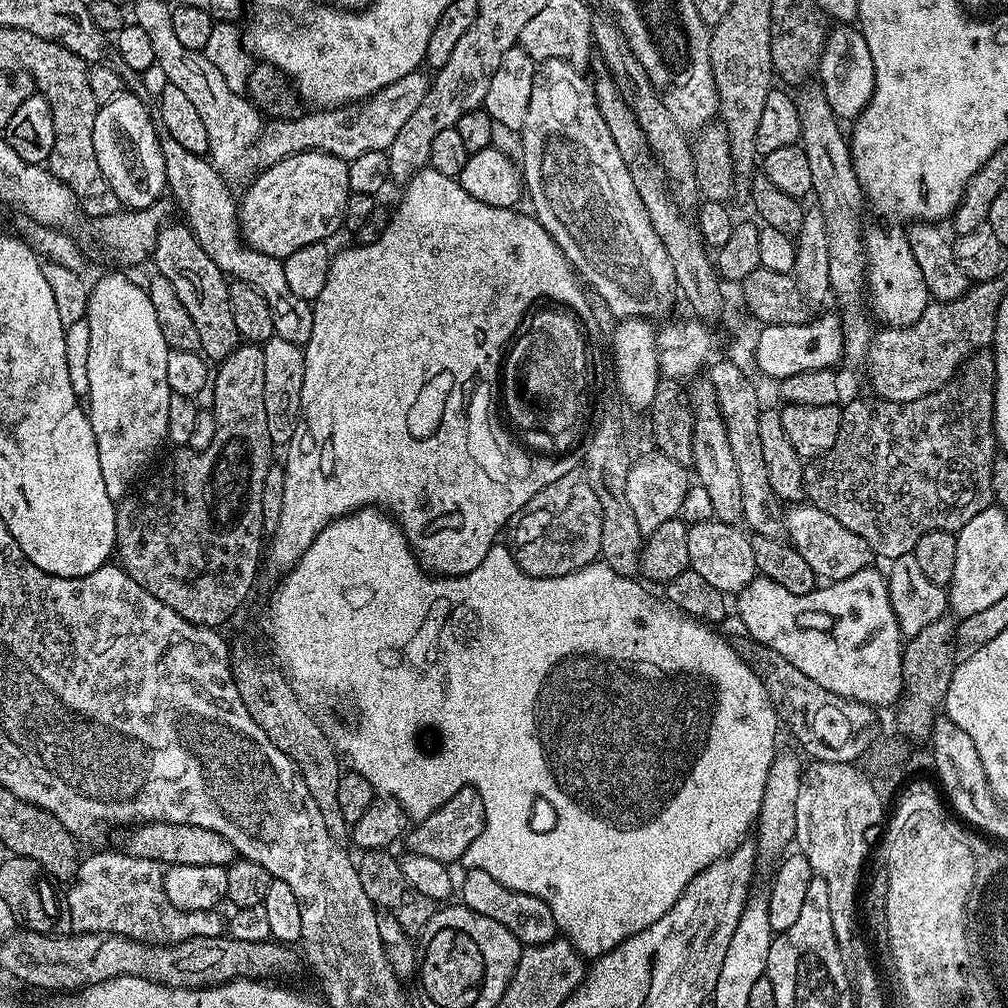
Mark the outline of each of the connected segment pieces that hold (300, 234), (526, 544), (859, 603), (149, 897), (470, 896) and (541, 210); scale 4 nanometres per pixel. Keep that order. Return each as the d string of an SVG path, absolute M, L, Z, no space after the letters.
M299 152L290 158L282 158L276 164L267 165L263 169L265 172L247 185L249 188L245 190L244 197L241 195L238 200L240 234L244 243L262 254L270 254L284 261L290 254L294 254L294 250L302 250L302 246L331 241L331 236L339 228L345 227L344 211L350 182L348 165L349 161L329 152Z
M577 470L562 474L558 482L550 482L550 486L538 490L538 494L534 494L520 515L515 517L510 528L510 547L516 565L531 576L554 578L597 563L602 516L602 506L585 473Z
M876 566L858 570L845 580L834 580L817 587L810 594L790 594L790 590L778 586L770 578L757 575L738 593L740 599L740 620L755 643L763 644L770 651L776 651L802 670L809 678L834 694L866 703L883 710L887 704L895 705L904 690L902 658L905 641L894 618L894 606L890 606L888 582L883 571Z
M122 850L116 852L96 852L93 856L88 856L79 861L76 875L74 879L67 885L68 896L66 892L66 920L67 923L72 923L71 931L77 932L98 932L110 936L125 936L130 940L142 940L146 944L177 944L183 940L190 938L198 938L199 936L223 936L226 932L225 917L219 916L219 911L216 910L182 910L178 906L174 906L174 902L170 902L166 898L166 890L164 889L164 868L156 864L153 860L144 858L134 858L127 856Z
M467 869L463 873L464 881L459 881L458 896L461 896L463 907L482 914L482 918L494 918L494 922L506 926L514 938L520 940L521 945L549 944L557 939L558 929L554 922L554 914L550 914L550 906L542 902L534 894L526 894L518 890L510 890L510 886L502 886L498 878L486 874L486 870Z
M545 60L537 67L526 123L518 134L523 187L527 199L532 199L531 211L536 220L554 238L581 281L602 296L617 318L656 318L671 302L672 292L677 291L674 266L670 266L670 254L666 254L666 246L662 246L662 238L654 230L654 222L642 204L634 178L630 178L630 170L626 170L626 162L622 162L622 154L614 146L610 126L606 126L596 100L597 89L588 85L584 75L581 69L564 60Z

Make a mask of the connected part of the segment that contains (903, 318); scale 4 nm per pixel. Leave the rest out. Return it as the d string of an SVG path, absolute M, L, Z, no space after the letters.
M868 228L864 237L864 248L867 252L867 291L872 296L871 311L884 319L885 325L893 328L905 328L918 318L930 302L922 270L912 257L910 242L905 229L901 228Z

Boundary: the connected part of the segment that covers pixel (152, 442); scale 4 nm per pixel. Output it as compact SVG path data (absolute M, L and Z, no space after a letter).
M109 271L101 278L97 286L88 293L87 317L90 328L90 352L87 359L87 377L90 378L90 388L86 397L86 411L88 421L94 430L94 442L98 442L98 462L102 462L102 482L106 482L106 494L117 502L124 499L133 491L132 483L144 472L144 467L156 456L160 447L165 447L168 431L166 430L166 414L170 407L170 398L173 392L170 390L170 382L166 382L166 358L170 351L166 338L162 338L162 326L158 326L158 314L154 314L154 306L150 303L147 291L140 288L132 280L127 280L120 272Z

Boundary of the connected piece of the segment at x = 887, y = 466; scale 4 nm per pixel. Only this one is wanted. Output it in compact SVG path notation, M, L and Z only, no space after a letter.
M991 351L976 352L969 356L968 361L962 365L956 372L954 379L946 386L942 386L936 392L926 394L922 398L914 398L914 402L902 402L894 404L891 402L875 402L871 404L868 400L852 400L848 405L843 405L840 414L840 429L838 430L838 442L834 442L834 446L830 446L830 450L826 454L816 457L815 460L809 460L804 464L804 495L807 503L814 505L818 510L826 510L826 514L830 514L830 518L838 518L838 522L842 522L842 526L846 526L846 530L854 530L854 534L858 534L858 538L862 538L872 547L873 553L877 557L885 556L885 561L891 562L897 560L899 556L906 556L913 552L918 546L918 538L922 538L922 534L933 532L934 530L942 530L943 532L959 532L962 526L966 526L966 522L970 522L970 518L974 518L974 514L982 514L982 510L993 507L994 497L992 494L992 467L998 455L998 445L996 442L996 427L994 426L994 394L996 393L996 357Z

